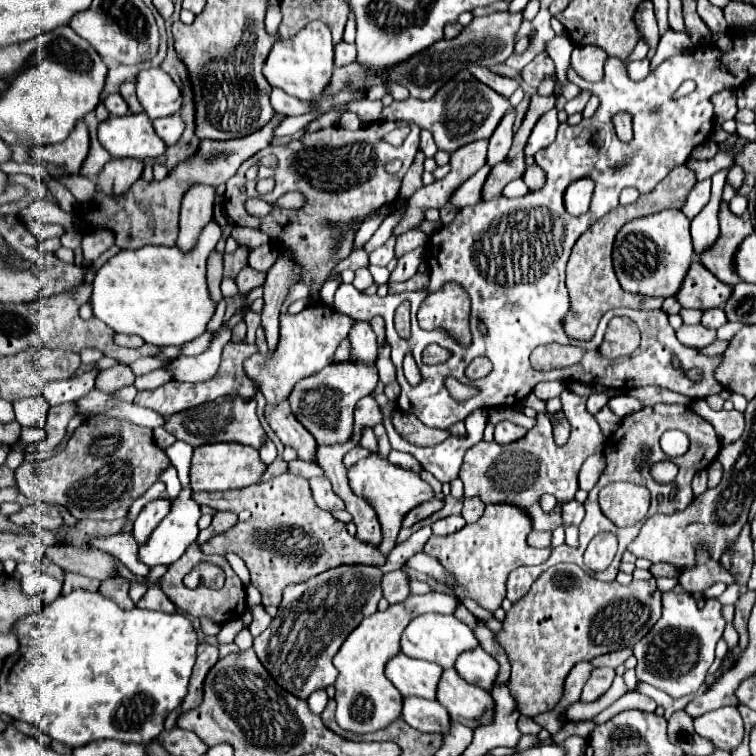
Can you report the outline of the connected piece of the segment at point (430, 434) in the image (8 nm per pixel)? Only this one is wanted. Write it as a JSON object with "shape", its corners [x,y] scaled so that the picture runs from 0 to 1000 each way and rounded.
{"shape":[[[524,544],[519,549],[519,560],[521,560],[521,567],[529,573],[529,578],[548,589],[574,589],[595,578],[593,570],[561,565],[561,560],[556,560],[545,546]]]}

